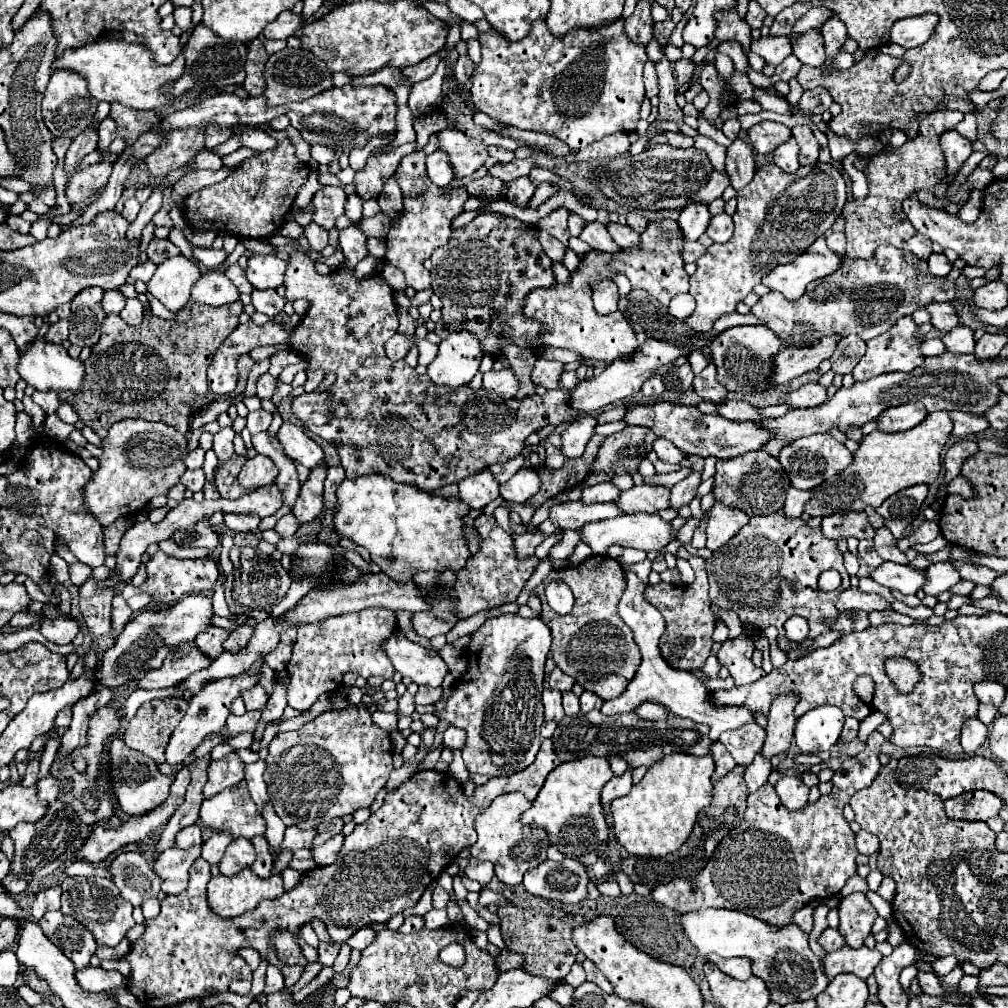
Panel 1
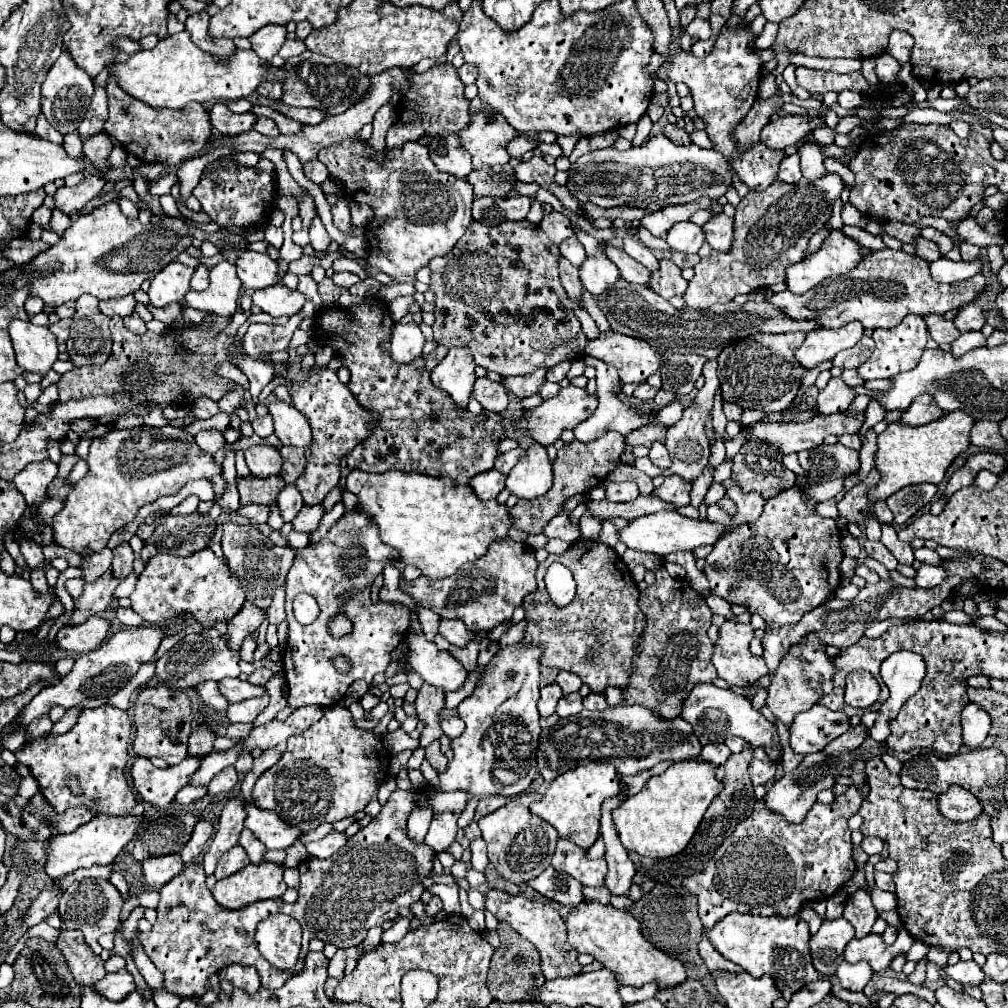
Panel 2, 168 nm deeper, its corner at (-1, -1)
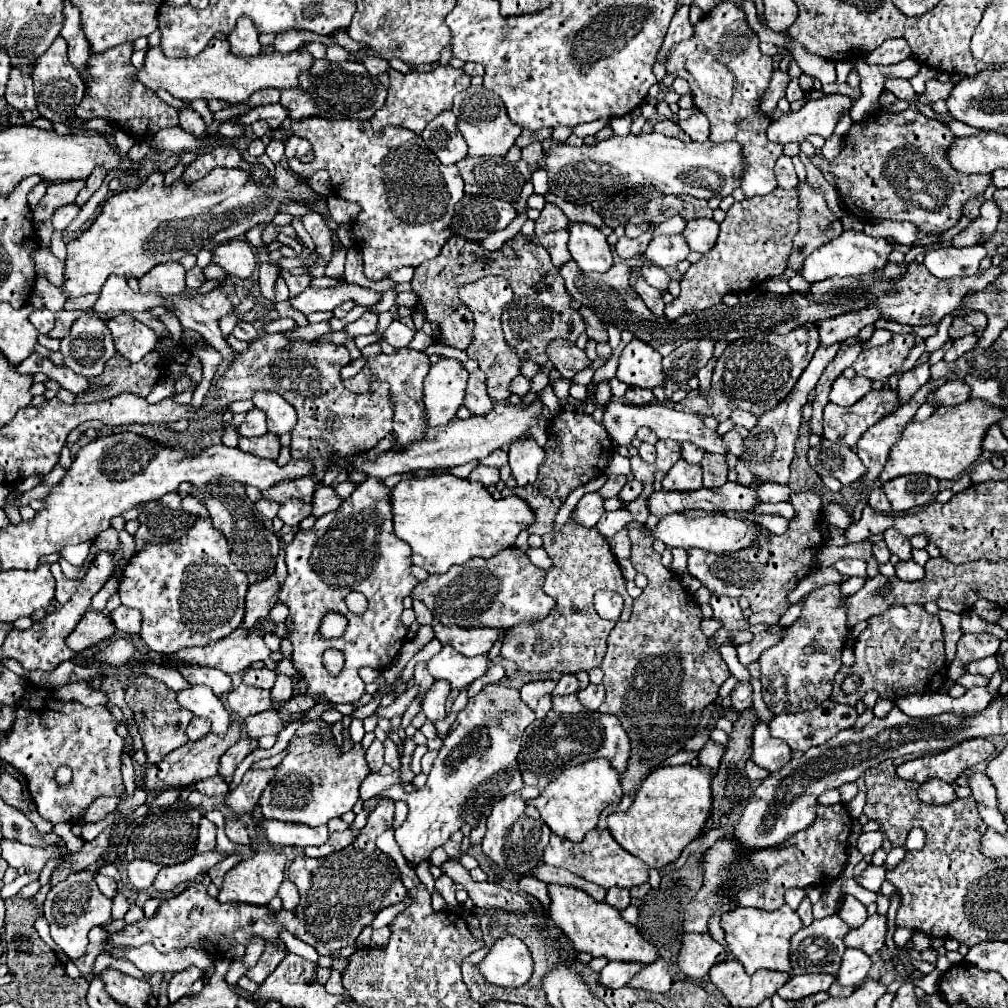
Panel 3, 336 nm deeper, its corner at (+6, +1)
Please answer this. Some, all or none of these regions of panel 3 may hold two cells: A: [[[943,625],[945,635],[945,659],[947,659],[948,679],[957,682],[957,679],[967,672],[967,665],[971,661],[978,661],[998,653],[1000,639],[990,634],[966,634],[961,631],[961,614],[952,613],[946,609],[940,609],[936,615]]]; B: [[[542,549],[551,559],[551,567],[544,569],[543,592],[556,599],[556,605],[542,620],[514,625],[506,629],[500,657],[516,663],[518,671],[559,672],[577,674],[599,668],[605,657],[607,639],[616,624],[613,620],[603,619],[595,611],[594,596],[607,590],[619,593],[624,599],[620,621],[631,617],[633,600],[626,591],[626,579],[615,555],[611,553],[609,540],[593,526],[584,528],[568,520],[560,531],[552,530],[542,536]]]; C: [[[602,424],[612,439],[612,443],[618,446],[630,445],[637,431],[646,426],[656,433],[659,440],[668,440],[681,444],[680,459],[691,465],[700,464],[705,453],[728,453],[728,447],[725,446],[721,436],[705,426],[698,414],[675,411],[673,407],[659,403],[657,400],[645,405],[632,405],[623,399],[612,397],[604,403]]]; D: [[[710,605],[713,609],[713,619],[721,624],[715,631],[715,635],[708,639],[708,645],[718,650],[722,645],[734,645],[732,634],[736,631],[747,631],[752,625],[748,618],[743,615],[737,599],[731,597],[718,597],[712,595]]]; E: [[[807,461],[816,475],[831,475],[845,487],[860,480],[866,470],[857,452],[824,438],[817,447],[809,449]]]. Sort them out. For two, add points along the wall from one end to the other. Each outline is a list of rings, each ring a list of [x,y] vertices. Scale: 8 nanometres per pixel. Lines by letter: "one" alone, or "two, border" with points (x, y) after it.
A: two, border (963, 634), (957, 640), (956, 653), (948, 667)
B: one
C: two, border (679, 443), (682, 441), (692, 442), (705, 452)
D: one
E: one

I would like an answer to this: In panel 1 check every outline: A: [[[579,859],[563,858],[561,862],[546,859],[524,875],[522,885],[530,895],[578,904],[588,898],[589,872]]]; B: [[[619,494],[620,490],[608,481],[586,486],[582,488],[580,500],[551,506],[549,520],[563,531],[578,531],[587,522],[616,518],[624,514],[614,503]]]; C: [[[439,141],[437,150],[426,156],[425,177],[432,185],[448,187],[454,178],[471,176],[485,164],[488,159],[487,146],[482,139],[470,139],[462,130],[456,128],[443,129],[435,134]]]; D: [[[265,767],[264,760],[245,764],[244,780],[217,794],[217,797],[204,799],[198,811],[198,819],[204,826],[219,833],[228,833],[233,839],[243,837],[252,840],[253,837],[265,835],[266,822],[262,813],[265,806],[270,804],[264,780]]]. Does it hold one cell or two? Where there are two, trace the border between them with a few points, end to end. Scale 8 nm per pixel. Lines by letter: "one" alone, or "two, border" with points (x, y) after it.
A: one
B: two, border (579, 500), (586, 503), (613, 502)
C: two, border (437, 149), (441, 149), (448, 157), (454, 177)
D: two, border (244, 778), (248, 794), (261, 815)

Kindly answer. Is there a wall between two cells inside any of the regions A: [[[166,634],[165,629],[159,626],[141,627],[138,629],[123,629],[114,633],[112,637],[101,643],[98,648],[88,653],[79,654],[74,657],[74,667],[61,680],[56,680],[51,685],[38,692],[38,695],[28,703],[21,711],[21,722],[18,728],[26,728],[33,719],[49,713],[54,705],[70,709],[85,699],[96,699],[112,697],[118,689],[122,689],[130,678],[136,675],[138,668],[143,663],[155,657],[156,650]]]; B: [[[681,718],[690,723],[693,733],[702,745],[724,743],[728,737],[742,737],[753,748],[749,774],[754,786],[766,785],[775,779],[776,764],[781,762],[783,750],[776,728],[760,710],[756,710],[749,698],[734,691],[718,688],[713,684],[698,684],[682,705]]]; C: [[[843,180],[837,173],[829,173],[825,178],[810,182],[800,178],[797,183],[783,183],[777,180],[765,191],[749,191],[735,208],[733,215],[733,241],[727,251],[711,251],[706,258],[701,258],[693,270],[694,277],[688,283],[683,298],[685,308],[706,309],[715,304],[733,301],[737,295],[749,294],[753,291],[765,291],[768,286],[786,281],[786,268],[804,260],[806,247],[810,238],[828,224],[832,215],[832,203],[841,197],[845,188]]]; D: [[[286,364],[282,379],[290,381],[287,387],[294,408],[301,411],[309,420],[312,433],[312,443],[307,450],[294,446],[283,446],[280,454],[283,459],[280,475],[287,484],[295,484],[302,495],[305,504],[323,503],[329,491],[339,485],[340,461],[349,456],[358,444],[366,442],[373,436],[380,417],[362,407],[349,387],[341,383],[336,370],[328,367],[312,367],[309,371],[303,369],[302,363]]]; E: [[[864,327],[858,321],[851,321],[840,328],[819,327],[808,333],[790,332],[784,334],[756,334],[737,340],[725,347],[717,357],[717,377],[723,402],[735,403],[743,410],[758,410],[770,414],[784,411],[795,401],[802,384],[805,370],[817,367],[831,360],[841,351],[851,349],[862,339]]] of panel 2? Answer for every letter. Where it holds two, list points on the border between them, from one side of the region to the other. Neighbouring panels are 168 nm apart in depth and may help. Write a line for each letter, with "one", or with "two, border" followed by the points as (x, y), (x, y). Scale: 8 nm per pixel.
A: one
B: two, border (753, 748), (759, 747), (765, 753), (765, 756), (775, 764)
C: one
D: two, border (305, 450), (303, 452), (304, 466), (295, 483)
E: two, border (807, 333), (803, 343), (794, 353), (796, 359), (805, 369)

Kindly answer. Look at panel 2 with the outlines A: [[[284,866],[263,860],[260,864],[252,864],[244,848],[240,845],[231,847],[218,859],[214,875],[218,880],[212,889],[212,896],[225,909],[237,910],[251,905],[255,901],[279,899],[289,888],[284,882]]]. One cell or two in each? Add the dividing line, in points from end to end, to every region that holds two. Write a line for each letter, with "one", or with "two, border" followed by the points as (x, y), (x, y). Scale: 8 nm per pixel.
A: two, border (251, 862), (229, 876), (218, 880)

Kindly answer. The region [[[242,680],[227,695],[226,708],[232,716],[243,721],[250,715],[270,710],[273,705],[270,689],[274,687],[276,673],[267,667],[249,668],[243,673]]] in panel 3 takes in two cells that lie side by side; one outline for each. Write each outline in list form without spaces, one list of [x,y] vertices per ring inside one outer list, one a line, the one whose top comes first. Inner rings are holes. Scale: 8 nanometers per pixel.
[[[261,667],[260,669],[249,668],[243,673],[242,680],[248,687],[270,690],[274,687],[276,673],[271,669],[267,669],[267,667]]]
[[[243,682],[228,693],[226,700],[226,708],[232,716],[242,721],[250,715],[270,710],[273,705],[270,690],[248,687]]]

